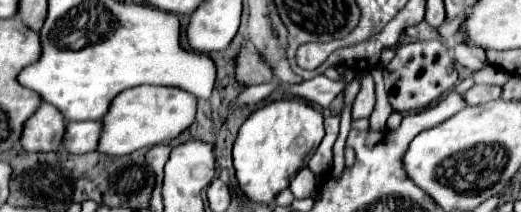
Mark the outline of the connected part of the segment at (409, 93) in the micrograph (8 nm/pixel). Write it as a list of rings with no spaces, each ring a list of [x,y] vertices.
[[[416,40],[398,46],[396,56],[384,68],[384,84],[388,100],[396,112],[414,112],[428,108],[434,100],[446,94],[458,80],[454,62],[446,46],[438,40]]]

